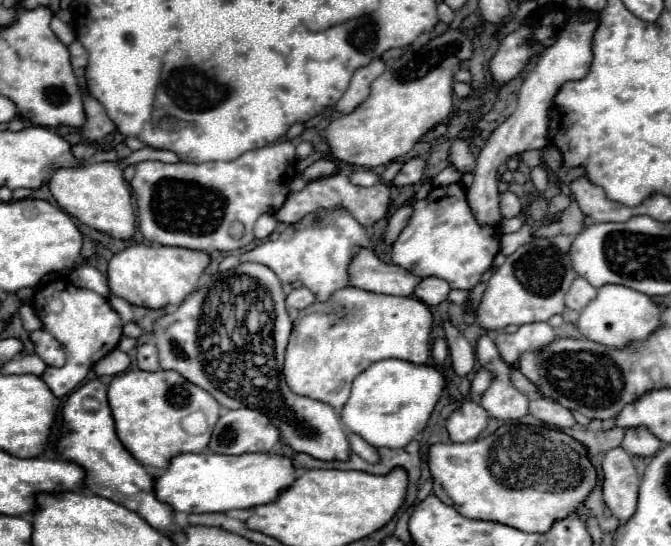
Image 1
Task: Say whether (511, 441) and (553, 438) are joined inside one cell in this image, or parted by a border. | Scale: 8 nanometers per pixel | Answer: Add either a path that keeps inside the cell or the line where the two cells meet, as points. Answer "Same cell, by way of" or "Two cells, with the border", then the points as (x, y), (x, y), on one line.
Same cell, by way of (533, 429)

